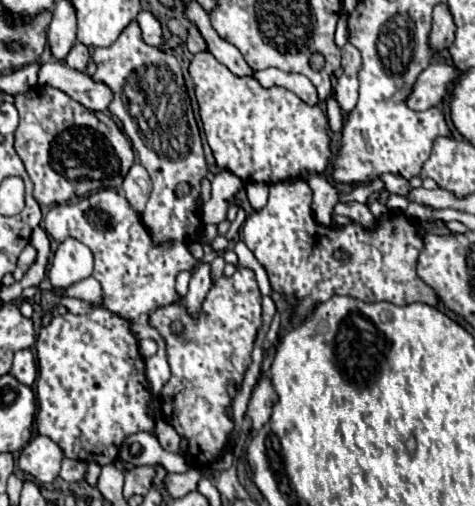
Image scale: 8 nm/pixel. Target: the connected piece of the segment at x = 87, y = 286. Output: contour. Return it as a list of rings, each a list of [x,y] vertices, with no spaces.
[[[86,277],[82,281],[76,281],[74,285],[70,285],[66,289],[66,295],[90,301],[94,307],[100,307],[100,303],[102,303],[102,287],[94,277]]]

